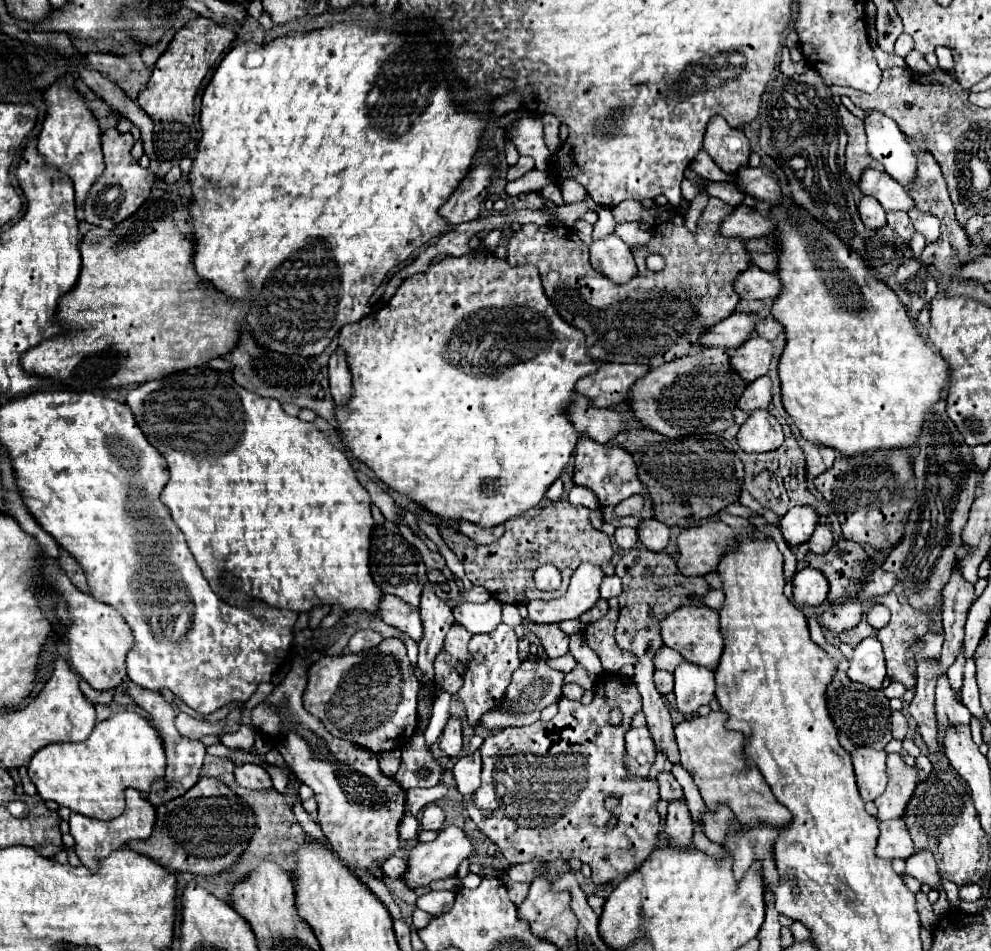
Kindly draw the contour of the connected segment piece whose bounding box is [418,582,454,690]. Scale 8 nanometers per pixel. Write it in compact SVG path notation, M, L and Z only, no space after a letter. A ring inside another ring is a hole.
M426 582L424 590L422 590L422 600L420 600L420 616L422 616L422 626L424 626L424 636L418 642L420 654L418 654L418 668L424 672L424 682L422 686L426 690L432 690L432 680L434 680L434 672L432 672L432 664L436 654L442 650L444 646L444 636L450 630L450 626L454 624L454 616L452 616L452 608L448 604L444 604L438 596L436 596L436 584L434 582Z

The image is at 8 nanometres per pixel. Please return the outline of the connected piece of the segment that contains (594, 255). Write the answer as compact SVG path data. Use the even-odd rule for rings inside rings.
M614 234L592 242L590 262L594 270L606 274L616 284L624 284L636 274L636 264L630 246L626 246L624 240Z

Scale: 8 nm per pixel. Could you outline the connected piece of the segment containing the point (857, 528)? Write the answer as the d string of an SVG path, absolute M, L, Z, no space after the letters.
M904 450L874 452L858 456L836 456L832 470L814 480L824 500L832 506L842 526L842 536L858 544L870 544L876 550L896 546L910 506L914 506L914 474L912 460Z

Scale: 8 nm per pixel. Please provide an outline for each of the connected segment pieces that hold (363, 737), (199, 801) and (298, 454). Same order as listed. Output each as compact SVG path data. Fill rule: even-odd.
M388 638L388 640L382 640L382 644L378 644L376 648L362 654L322 656L318 662L314 662L308 670L304 708L312 716L320 718L324 726L330 732L334 732L334 736L350 740L352 744L358 744L378 754L386 750L400 750L414 736L418 728L418 710L416 710L418 688L420 684L410 668L404 642L398 638Z
M200 778L184 796L156 808L156 826L146 840L130 840L126 846L158 862L166 870L216 874L226 870L244 852L254 830L254 814L226 784L216 778Z
M208 366L174 372L170 376L160 378L160 380L152 380L152 382L146 382L142 386L136 386L126 394L126 404L130 406L140 430L146 436L146 440L168 462L170 480L164 486L162 494L160 494L160 500L170 510L170 516L172 516L174 524L184 532L188 548L194 554L194 558L196 558L198 566L202 568L204 576L208 578L208 582L218 592L222 592L222 586L218 584L218 572L226 570L234 576L238 592L222 592L224 600L228 600L232 604L242 604L242 606L246 606L246 602L250 602L250 600L262 600L270 606L290 608L290 610L296 610L296 612L308 612L318 604L328 604L328 606L340 604L346 610L356 610L358 608L358 610L366 610L366 612L376 614L378 600L382 598L382 592L374 584L374 580L370 576L370 570L368 570L370 530L374 526L374 520L372 520L372 514L370 514L370 496L368 496L366 488L362 488L362 484L356 480L356 474L354 474L348 458L344 456L344 452L338 450L322 430L318 430L312 422L304 422L300 418L288 416L282 410L278 400L262 398L254 392L248 392L246 388L242 388L240 384L234 382L232 372L212 370Z

